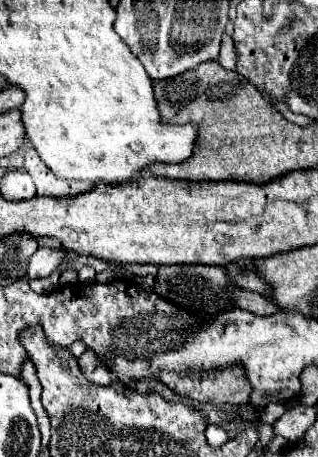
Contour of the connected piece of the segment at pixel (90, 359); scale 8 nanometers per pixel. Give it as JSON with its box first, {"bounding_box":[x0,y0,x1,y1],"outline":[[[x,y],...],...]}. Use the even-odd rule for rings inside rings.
{"bounding_box":[78,351,112,387],"outline":[[[84,351],[84,353],[78,357],[78,365],[80,365],[80,371],[84,373],[84,377],[86,377],[88,381],[92,381],[94,385],[106,387],[108,383],[112,383],[112,373],[110,373],[110,369],[108,369],[92,351]]]}

